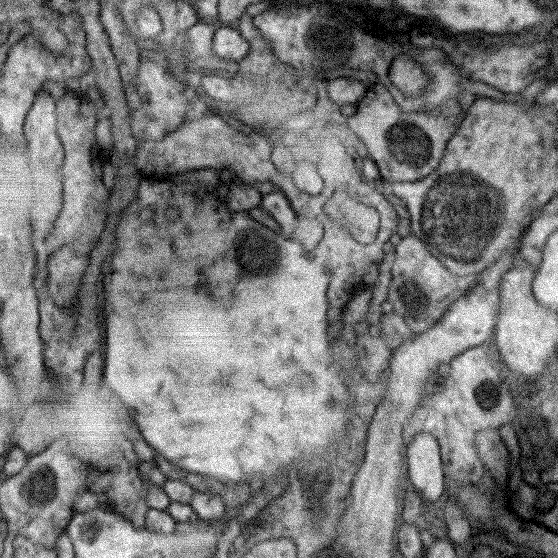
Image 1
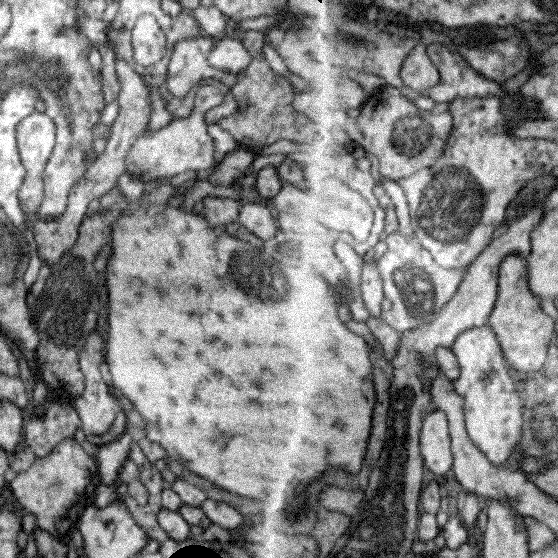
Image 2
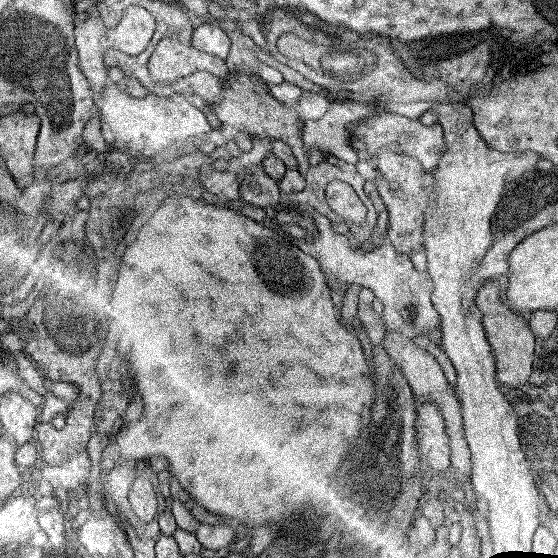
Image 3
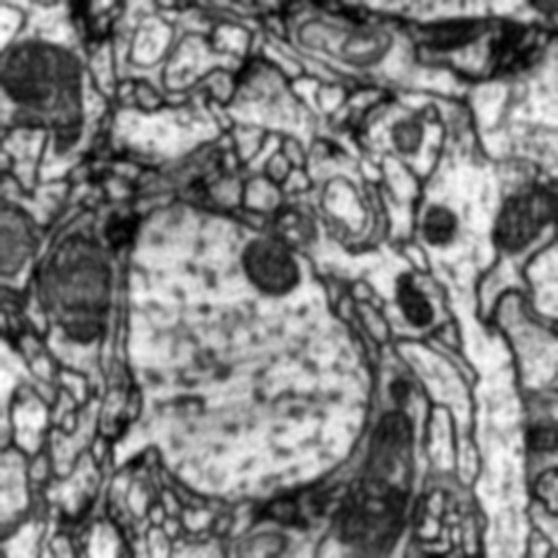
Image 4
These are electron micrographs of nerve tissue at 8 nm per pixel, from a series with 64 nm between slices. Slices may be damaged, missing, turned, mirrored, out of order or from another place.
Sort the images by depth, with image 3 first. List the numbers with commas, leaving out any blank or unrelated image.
3, 4, 2, 1

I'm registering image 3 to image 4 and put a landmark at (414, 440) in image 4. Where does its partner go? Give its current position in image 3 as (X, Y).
(403, 442)

